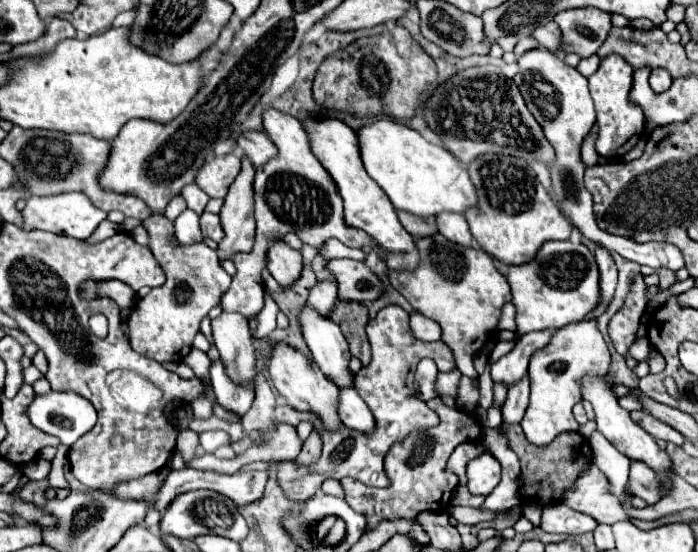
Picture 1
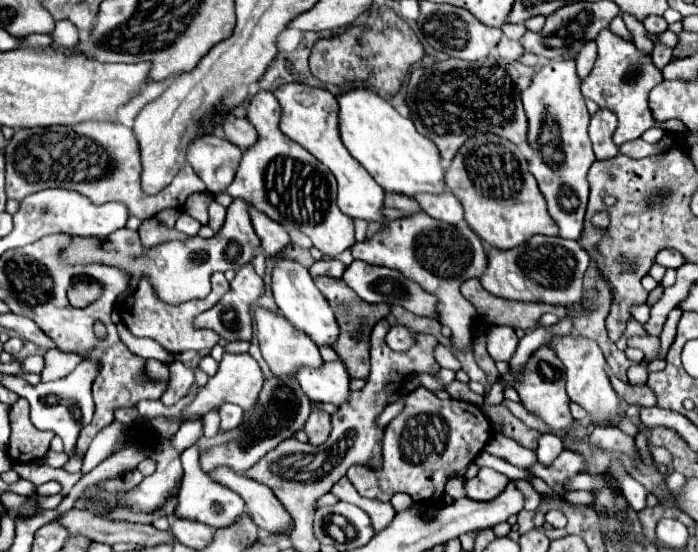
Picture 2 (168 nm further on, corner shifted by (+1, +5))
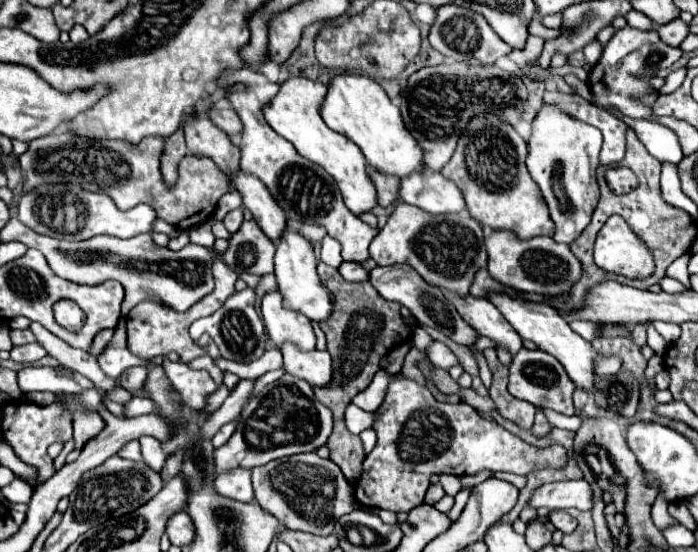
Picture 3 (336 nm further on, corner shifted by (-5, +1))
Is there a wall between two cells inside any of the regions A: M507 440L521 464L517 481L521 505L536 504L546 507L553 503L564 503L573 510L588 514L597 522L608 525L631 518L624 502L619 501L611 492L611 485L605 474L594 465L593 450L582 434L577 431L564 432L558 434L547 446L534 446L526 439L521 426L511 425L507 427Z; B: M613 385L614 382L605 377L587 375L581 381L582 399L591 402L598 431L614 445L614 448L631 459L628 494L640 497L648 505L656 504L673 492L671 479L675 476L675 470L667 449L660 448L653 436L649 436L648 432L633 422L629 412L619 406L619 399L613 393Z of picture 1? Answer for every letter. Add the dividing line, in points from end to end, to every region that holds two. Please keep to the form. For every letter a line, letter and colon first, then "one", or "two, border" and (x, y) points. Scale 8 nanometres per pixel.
A: two, border (592, 463), (575, 480), (572, 487), (560, 500), (561, 502)
B: two, border (631, 460), (639, 459), (643, 461), (660, 479), (661, 497)

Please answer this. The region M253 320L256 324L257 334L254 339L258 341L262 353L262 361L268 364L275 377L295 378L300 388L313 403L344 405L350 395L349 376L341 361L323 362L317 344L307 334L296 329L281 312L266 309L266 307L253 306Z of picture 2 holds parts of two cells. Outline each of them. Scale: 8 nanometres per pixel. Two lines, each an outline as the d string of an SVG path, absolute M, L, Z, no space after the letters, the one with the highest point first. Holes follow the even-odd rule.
M254 305L253 320L257 326L254 339L258 341L261 348L262 361L268 364L275 377L294 378L299 368L322 366L323 359L321 359L317 344L307 334L296 329L281 312Z
M324 361L320 368L299 368L294 378L313 403L340 406L350 395L349 376L341 361Z

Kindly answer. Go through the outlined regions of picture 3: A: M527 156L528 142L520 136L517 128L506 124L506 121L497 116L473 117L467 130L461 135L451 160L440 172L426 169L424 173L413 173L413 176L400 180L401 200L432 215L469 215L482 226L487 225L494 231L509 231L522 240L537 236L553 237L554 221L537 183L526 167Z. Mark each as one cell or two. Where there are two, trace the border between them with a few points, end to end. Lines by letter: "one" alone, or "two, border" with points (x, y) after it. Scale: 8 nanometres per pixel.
A: two, border (439, 172), (446, 176), (460, 191), (465, 201), (467, 214)

